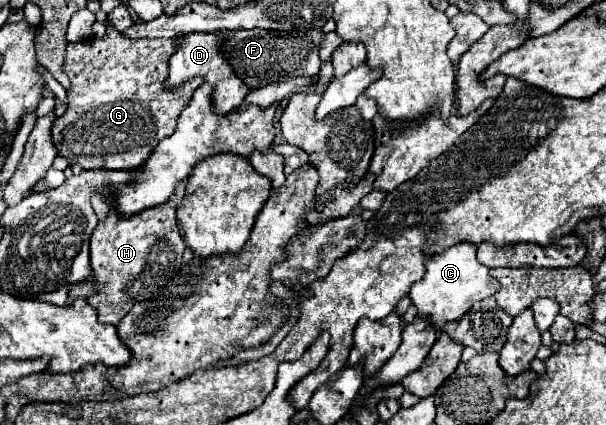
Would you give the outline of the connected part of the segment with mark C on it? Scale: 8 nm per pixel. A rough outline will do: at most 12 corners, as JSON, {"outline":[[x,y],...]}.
{"outline":[[477,246],[425,258],[409,296],[439,330],[499,290]]}

